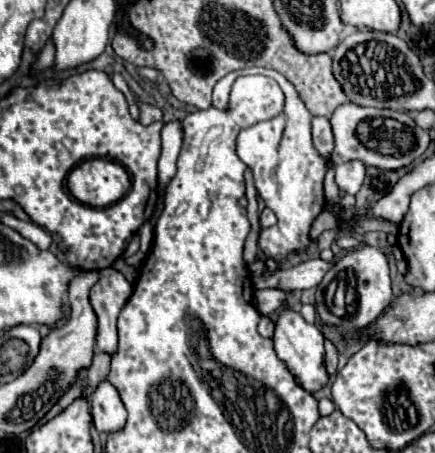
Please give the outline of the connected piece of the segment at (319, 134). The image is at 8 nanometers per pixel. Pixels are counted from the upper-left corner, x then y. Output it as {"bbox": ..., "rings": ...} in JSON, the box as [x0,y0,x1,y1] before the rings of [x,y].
{"bbox":[312,117,334,159],"rings":[[[314,117],[312,119],[312,141],[316,151],[328,159],[334,151],[334,137],[332,137],[332,129],[326,117]]]}

